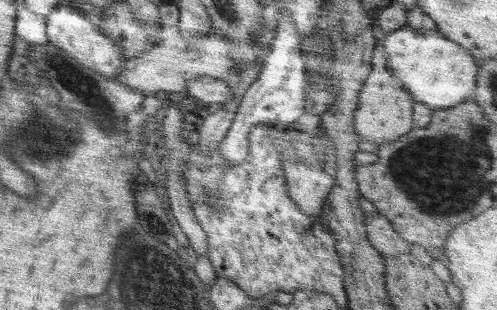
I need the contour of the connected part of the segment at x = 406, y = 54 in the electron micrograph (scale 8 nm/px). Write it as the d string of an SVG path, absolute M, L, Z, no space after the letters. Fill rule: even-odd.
M406 25L382 40L386 52L386 66L396 74L400 83L412 93L416 101L413 105L413 127L426 127L430 123L433 111L440 108L451 108L462 101L476 87L478 65L474 57L454 41L436 31L419 32Z

